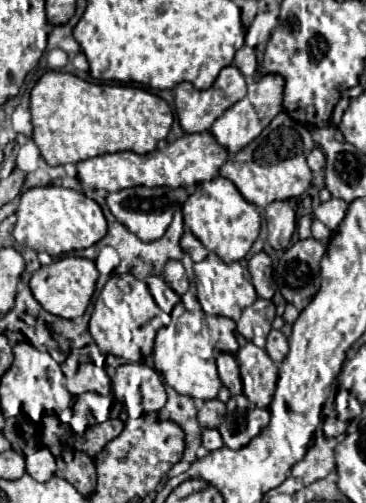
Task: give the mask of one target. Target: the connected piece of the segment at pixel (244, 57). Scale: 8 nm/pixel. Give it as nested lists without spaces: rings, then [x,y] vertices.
[[[243,46],[241,50],[237,50],[233,64],[241,70],[243,76],[253,76],[257,72],[257,58],[255,58],[255,50],[249,46]]]

